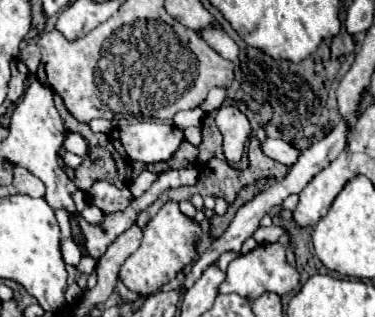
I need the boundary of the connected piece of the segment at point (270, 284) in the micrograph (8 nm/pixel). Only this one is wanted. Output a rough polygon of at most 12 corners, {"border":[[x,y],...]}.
{"border":[[261,244],[235,258],[219,286],[255,300],[289,294],[299,272],[285,246]]}

